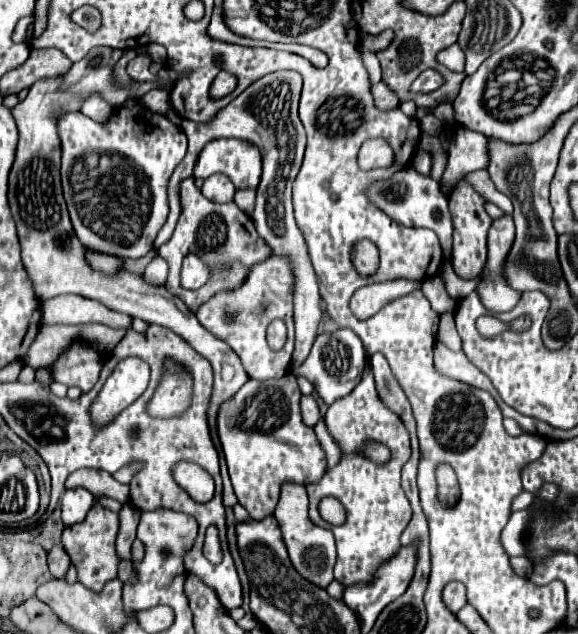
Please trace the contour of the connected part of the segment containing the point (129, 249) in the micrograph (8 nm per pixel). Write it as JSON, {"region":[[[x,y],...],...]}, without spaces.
{"region":[[[135,99],[125,101],[107,125],[99,125],[83,113],[67,113],[59,117],[59,135],[63,145],[61,179],[73,231],[85,247],[123,259],[139,259],[153,249],[153,241],[169,213],[169,177],[187,153],[187,137],[177,125],[173,125],[165,115],[153,113],[141,105],[139,111],[127,111],[135,105]]]}

